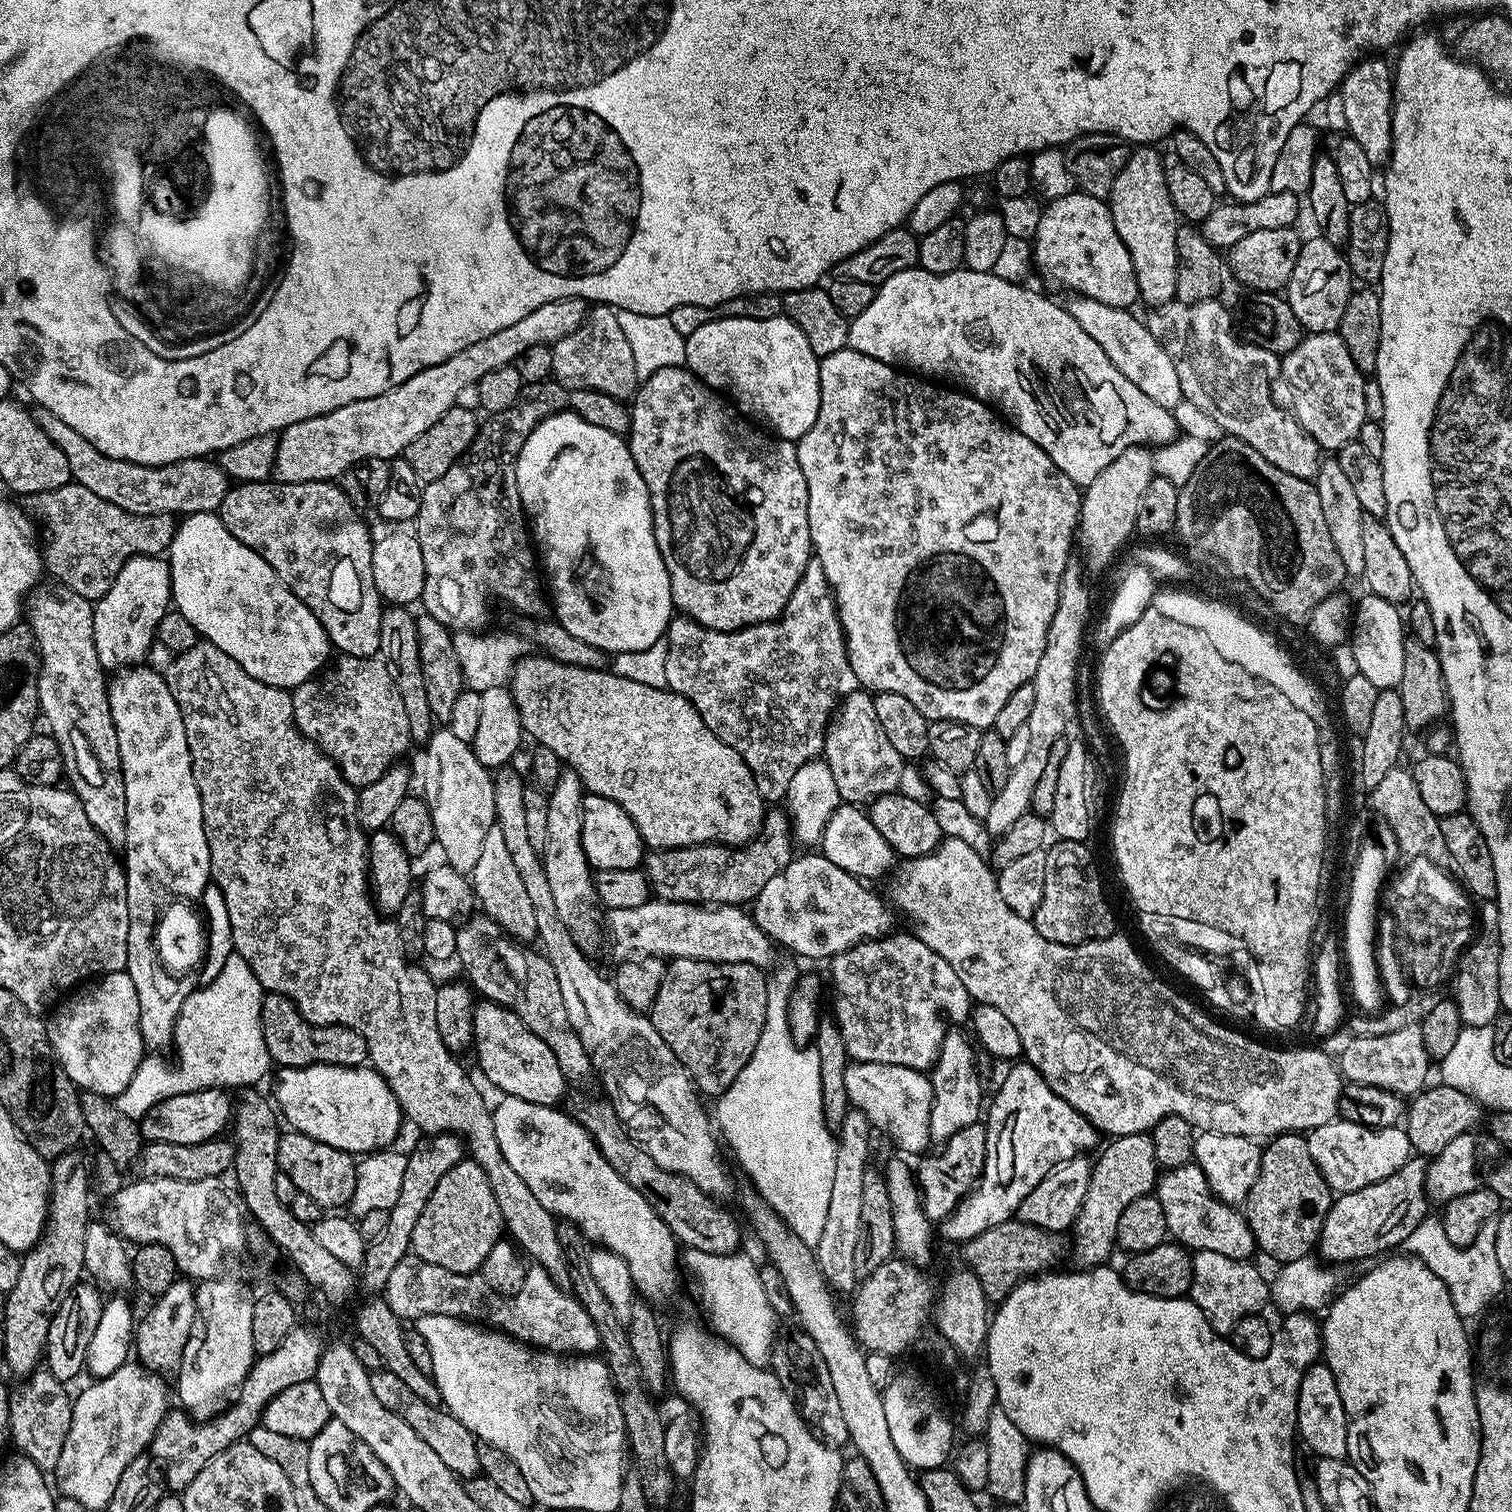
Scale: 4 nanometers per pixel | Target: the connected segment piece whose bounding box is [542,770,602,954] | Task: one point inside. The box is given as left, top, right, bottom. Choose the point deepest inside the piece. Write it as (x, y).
(572, 883)

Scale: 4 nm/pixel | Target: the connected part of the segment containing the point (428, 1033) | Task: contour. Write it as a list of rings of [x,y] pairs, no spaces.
[[[198,642],[190,646],[190,650],[175,653],[169,660],[172,661],[169,662],[168,672],[165,671],[163,677],[168,683],[170,694],[174,694],[174,702],[178,702],[178,710],[186,726],[186,746],[190,746],[194,782],[202,798],[202,822],[206,830],[206,842],[210,846],[212,871],[210,880],[225,898],[235,955],[246,958],[250,970],[254,970],[265,992],[277,992],[290,998],[304,1020],[322,1026],[341,1024],[362,1034],[362,1038],[366,1038],[371,1067],[380,1073],[382,1079],[390,1086],[390,1090],[394,1090],[394,1098],[398,1098],[401,1113],[406,1117],[407,1123],[409,1120],[410,1123],[417,1124],[422,1130],[420,1132],[424,1134],[452,1133],[463,1140],[471,1159],[475,1160],[478,1166],[482,1166],[490,1182],[490,1190],[494,1190],[494,1202],[498,1202],[498,1210],[504,1219],[507,1235],[514,1241],[517,1249],[529,1261],[532,1259],[532,1262],[544,1268],[557,1286],[565,1290],[570,1289],[568,1263],[558,1242],[557,1217],[553,1216],[550,1210],[546,1210],[546,1206],[542,1206],[538,1198],[534,1198],[530,1186],[526,1186],[526,1182],[522,1182],[522,1177],[515,1172],[514,1166],[506,1162],[506,1154],[502,1154],[502,1146],[498,1146],[498,1137],[494,1134],[493,1109],[488,1108],[483,1094],[476,1089],[475,1082],[468,1077],[467,1070],[456,1061],[459,1059],[448,1049],[446,1042],[442,1042],[442,1034],[438,1034],[438,1018],[434,1014],[437,981],[432,981],[426,969],[419,968],[416,965],[419,963],[413,962],[404,955],[400,930],[396,926],[395,919],[382,918],[381,913],[376,911],[368,883],[368,836],[365,829],[360,826],[357,789],[349,784],[348,779],[340,772],[340,768],[313,740],[308,740],[296,729],[292,698],[285,689],[275,688],[266,682],[258,682],[258,678],[250,678],[250,674],[246,674],[246,670],[242,670],[242,666],[238,666],[238,662],[230,658],[230,654],[225,654],[222,650],[218,650],[218,646],[207,642]]]

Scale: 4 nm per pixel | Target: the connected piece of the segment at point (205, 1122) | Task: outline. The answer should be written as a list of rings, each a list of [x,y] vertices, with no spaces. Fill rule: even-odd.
[[[203,1088],[200,1092],[178,1094],[158,1102],[139,1121],[139,1132],[148,1142],[166,1142],[174,1146],[194,1146],[217,1139],[232,1122],[234,1100],[225,1089]]]

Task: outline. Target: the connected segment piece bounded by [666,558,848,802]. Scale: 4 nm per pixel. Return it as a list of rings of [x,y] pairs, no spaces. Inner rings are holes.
[[[809,560],[790,602],[777,620],[751,624],[733,632],[723,632],[702,626],[689,616],[677,615],[668,624],[666,633],[667,687],[686,698],[698,710],[702,722],[726,742],[746,762],[758,786],[758,794],[766,802],[783,801],[788,794],[790,778],[808,760],[815,760],[824,751],[824,734],[834,716],[838,700],[828,693],[824,680],[808,665],[819,660],[847,661],[848,648],[844,645],[844,627],[836,612],[836,597],[828,584],[826,570],[819,560]]]

